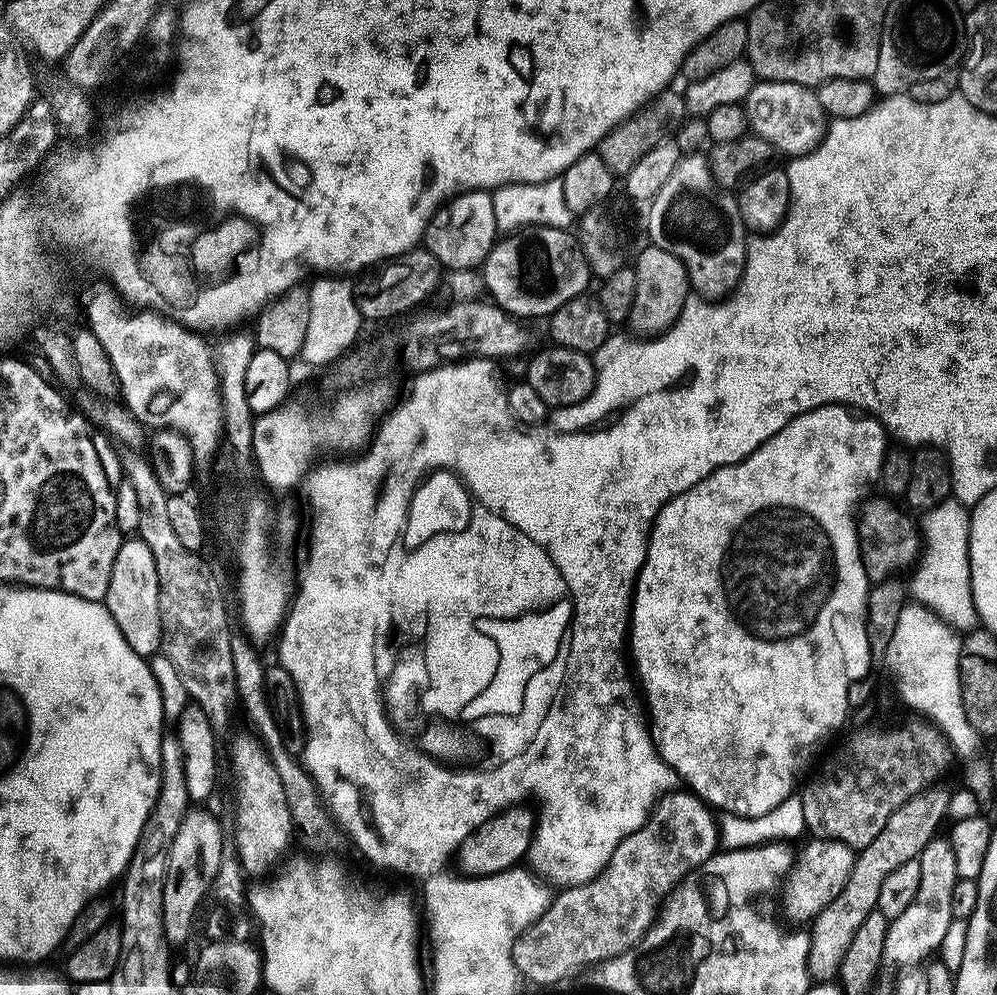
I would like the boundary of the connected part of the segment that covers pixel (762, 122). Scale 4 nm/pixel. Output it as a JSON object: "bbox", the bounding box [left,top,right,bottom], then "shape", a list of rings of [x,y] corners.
{"bbox":[742,80,826,158],"shape":[[[760,80],[750,90],[750,94],[742,102],[742,107],[748,119],[749,129],[760,139],[770,142],[777,153],[785,152],[785,157],[795,158],[811,152],[820,144],[826,131],[826,117],[818,102],[815,91],[807,84],[794,82],[778,82],[777,80]]]}

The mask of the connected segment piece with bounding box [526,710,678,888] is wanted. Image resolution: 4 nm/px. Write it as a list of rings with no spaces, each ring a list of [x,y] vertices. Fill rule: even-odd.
[[[637,710],[636,720],[628,720],[628,724],[612,724],[612,720],[620,720],[620,716],[600,716],[600,720],[608,720],[608,724],[596,728],[596,740],[592,740],[588,756],[576,760],[572,772],[536,772],[536,784],[532,784],[530,789],[532,796],[542,797],[543,808],[526,860],[533,871],[558,888],[582,885],[596,877],[605,868],[619,842],[645,823],[659,796],[673,791],[678,782],[676,772],[656,751],[641,711]],[[632,764],[636,764],[640,772],[632,772]]]

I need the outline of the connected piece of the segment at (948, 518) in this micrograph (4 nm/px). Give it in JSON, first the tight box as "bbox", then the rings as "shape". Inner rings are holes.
{"bbox":[910,498,980,634],"shape":[[[949,498],[937,508],[931,508],[922,516],[922,548],[923,554],[915,567],[916,574],[910,578],[910,588],[924,588],[926,598],[923,602],[934,609],[947,620],[961,634],[967,634],[972,627],[980,624],[980,615],[974,606],[974,594],[972,593],[972,575],[968,565],[968,521],[966,508],[963,504],[957,504],[955,499]]]}

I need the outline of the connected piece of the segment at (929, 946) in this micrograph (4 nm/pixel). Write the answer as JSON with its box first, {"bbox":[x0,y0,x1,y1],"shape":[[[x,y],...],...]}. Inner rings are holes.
{"bbox":[884,834,958,966],"shape":[[[937,834],[920,852],[918,859],[922,866],[918,894],[914,894],[914,902],[906,906],[905,912],[898,914],[898,918],[891,920],[888,925],[884,958],[889,965],[916,966],[927,961],[927,956],[939,949],[942,938],[946,938],[946,930],[950,930],[952,925],[950,898],[958,879],[958,866],[954,862],[951,839],[944,837],[943,840],[943,835]]]}

